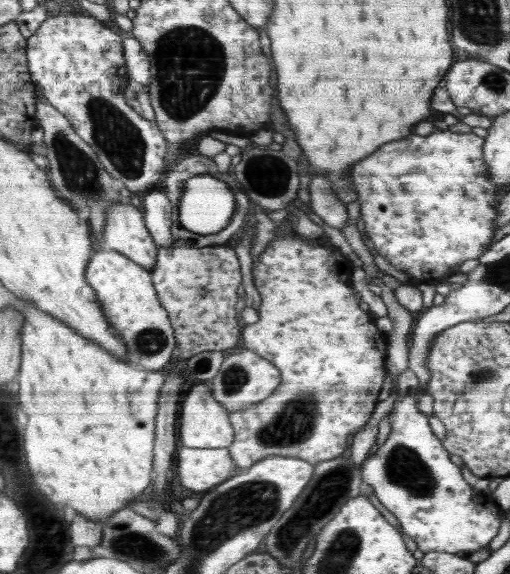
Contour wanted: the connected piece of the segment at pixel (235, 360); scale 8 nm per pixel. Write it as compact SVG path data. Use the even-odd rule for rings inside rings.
M243 349L240 353L229 354L223 360L219 371L213 377L213 397L227 411L241 411L269 397L280 383L279 368L275 367L269 360L255 354L254 351Z

